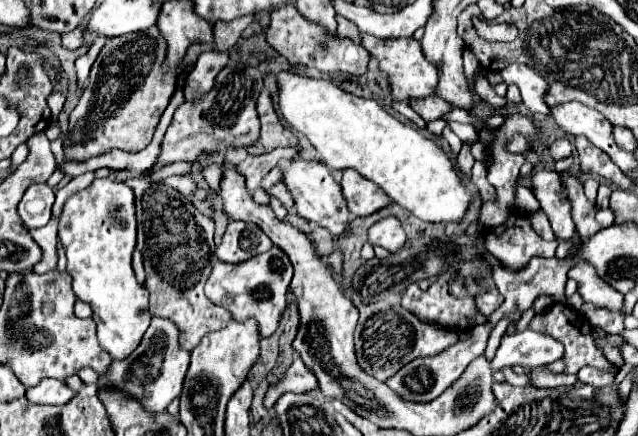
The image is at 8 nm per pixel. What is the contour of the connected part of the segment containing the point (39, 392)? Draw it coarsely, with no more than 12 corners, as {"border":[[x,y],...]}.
{"border":[[45,378],[27,390],[33,404],[63,406],[75,392],[61,380]]}

